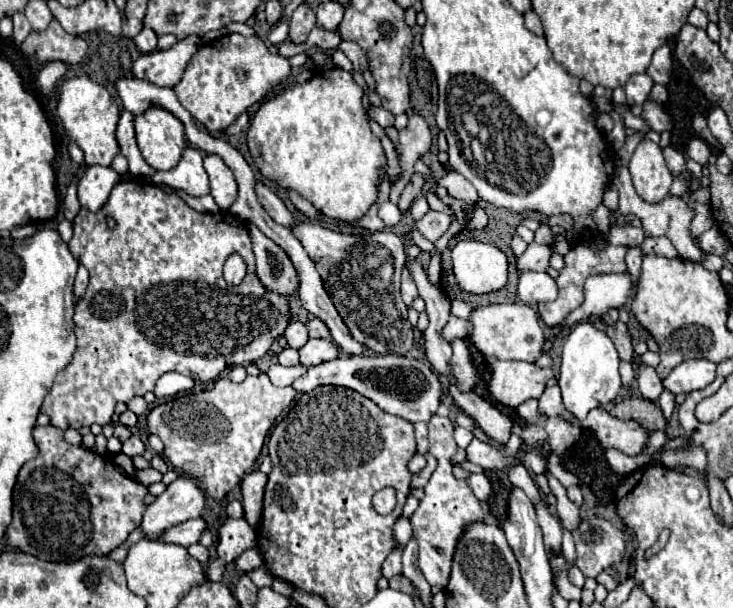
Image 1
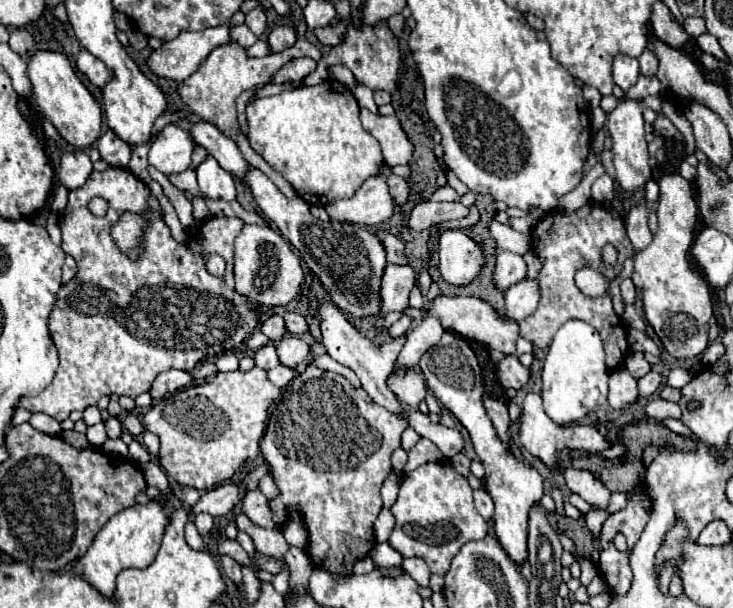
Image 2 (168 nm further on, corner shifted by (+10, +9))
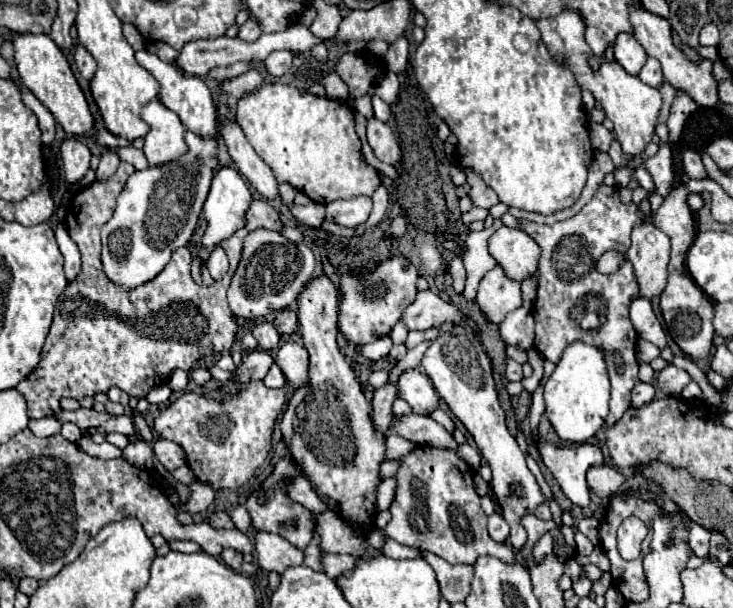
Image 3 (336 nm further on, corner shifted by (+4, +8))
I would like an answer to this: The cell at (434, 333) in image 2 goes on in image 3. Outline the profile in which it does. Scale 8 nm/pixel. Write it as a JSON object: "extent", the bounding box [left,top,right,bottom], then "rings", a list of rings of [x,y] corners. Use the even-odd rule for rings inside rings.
{"extent":[372,383,398,435],"rings":[[[388,383],[380,389],[374,391],[372,397],[372,419],[376,423],[376,427],[380,427],[380,431],[384,431],[384,435],[388,435],[388,427],[392,423],[392,403],[398,395],[398,385],[396,383]]]}

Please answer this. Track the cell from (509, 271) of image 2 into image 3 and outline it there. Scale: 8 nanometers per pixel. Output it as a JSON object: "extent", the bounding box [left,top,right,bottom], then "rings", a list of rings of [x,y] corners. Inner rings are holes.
{"extent":[476,265,522,325],"rings":[[[496,265],[492,271],[484,275],[478,287],[476,301],[486,315],[488,321],[500,325],[506,313],[518,309],[522,305],[522,289],[520,281],[514,281],[506,275],[506,271]]]}

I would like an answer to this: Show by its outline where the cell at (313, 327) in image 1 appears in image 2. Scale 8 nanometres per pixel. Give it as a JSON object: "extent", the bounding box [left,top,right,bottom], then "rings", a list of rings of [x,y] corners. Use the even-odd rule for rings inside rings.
{"extent":[282,312,308,334],"rings":[[[284,312],[282,318],[284,318],[286,330],[288,330],[290,334],[302,334],[302,332],[308,330],[306,320],[304,320],[300,314],[296,314],[296,312]]]}

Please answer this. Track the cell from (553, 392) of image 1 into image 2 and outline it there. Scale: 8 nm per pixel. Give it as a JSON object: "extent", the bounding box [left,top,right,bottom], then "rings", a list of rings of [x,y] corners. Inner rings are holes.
{"extent":[520,392,608,472],"rings":[[[530,392],[522,404],[522,418],[520,418],[520,442],[522,446],[536,458],[540,458],[550,470],[562,472],[562,458],[560,452],[564,448],[568,450],[584,450],[584,452],[600,452],[608,448],[606,438],[596,430],[596,426],[588,426],[588,424],[570,424],[570,426],[558,426],[554,424],[544,408],[542,408],[542,398],[540,394]]]}

